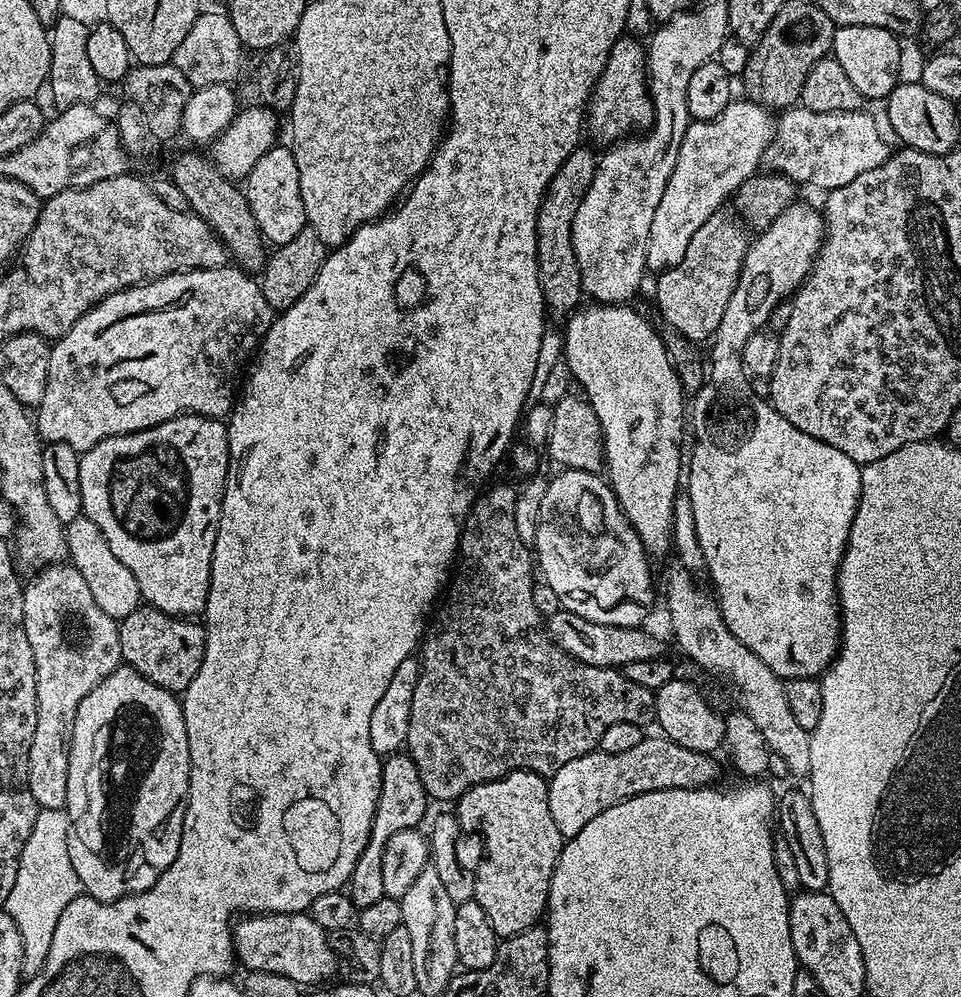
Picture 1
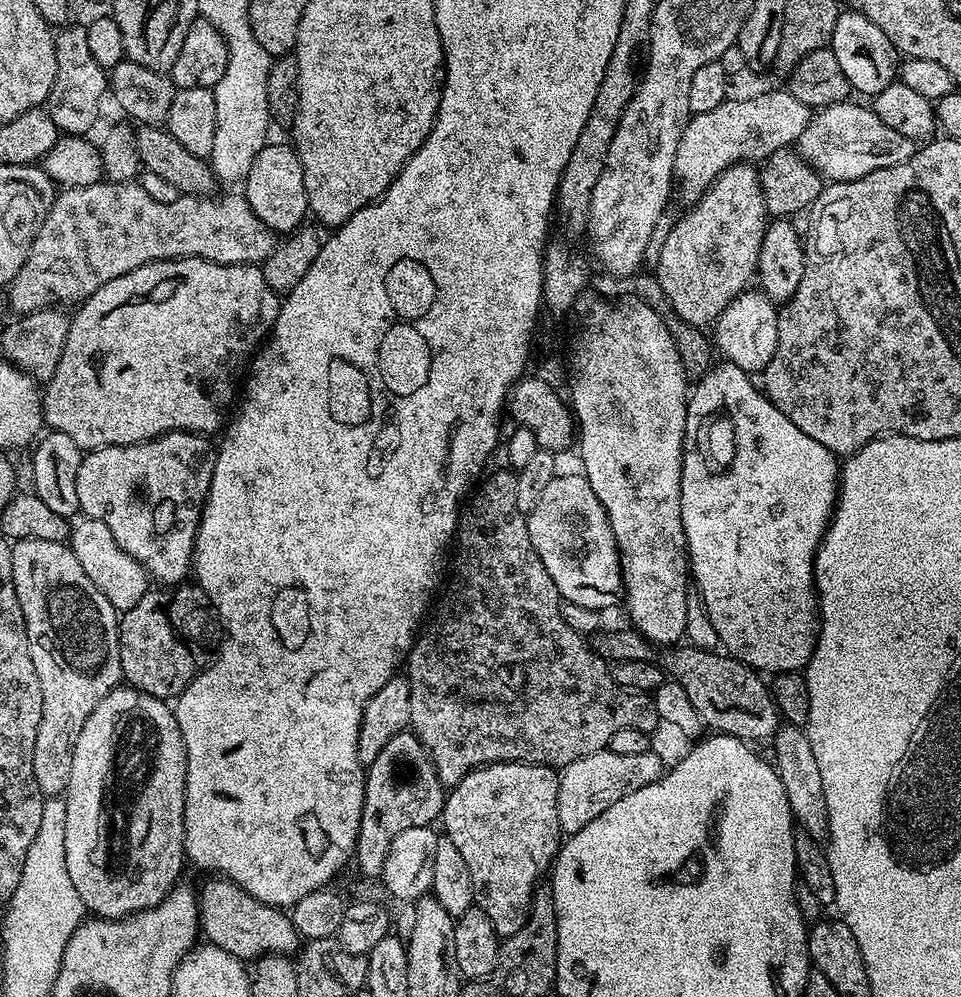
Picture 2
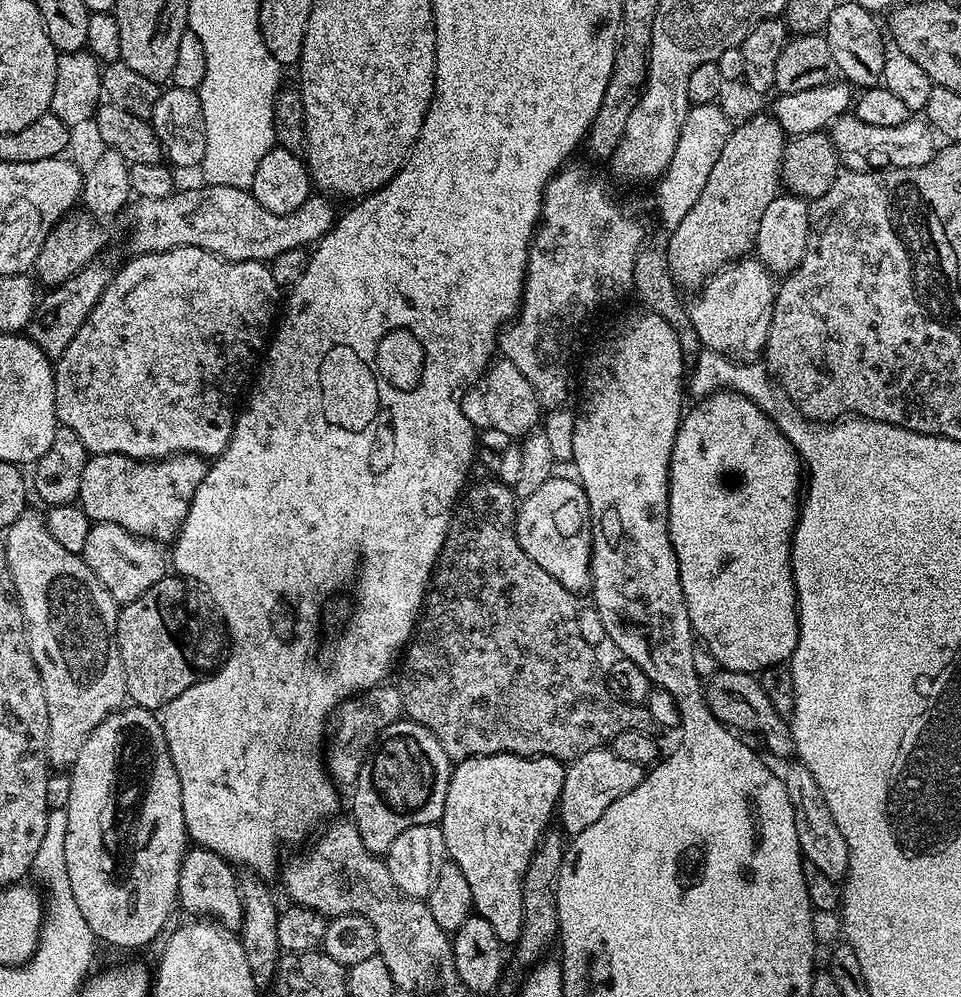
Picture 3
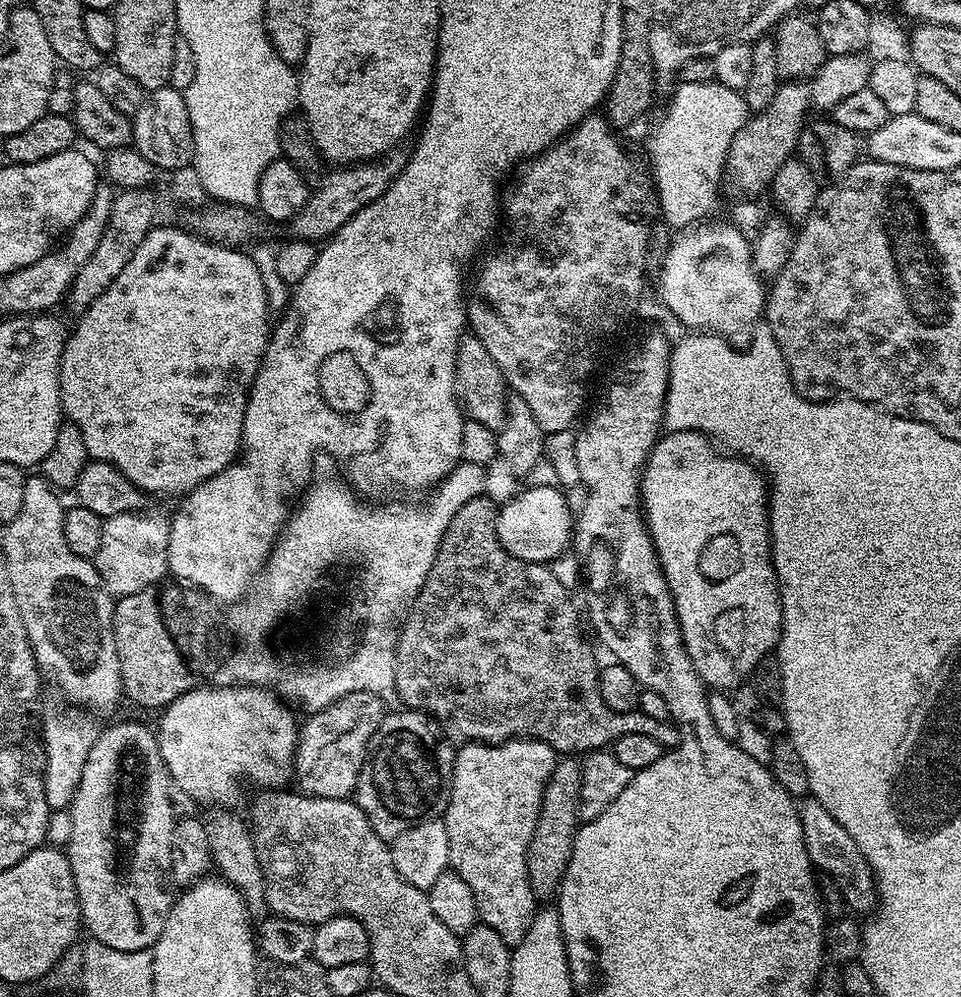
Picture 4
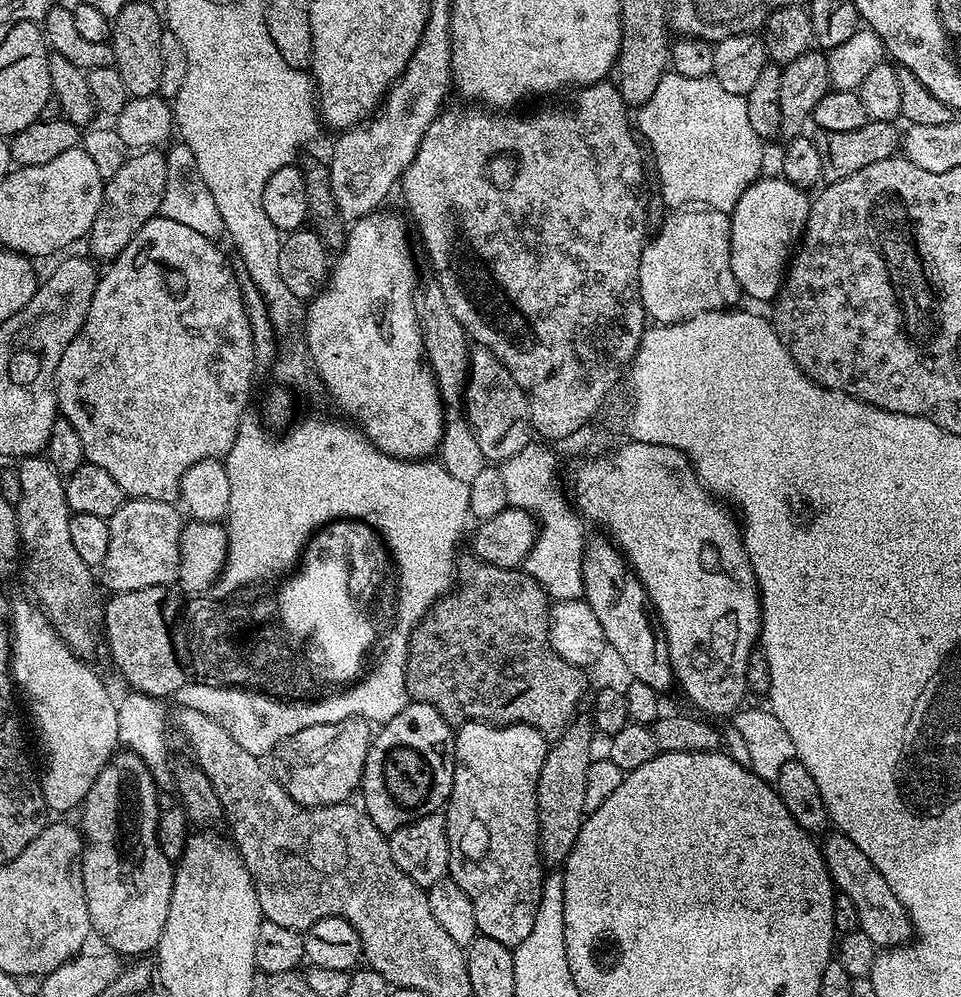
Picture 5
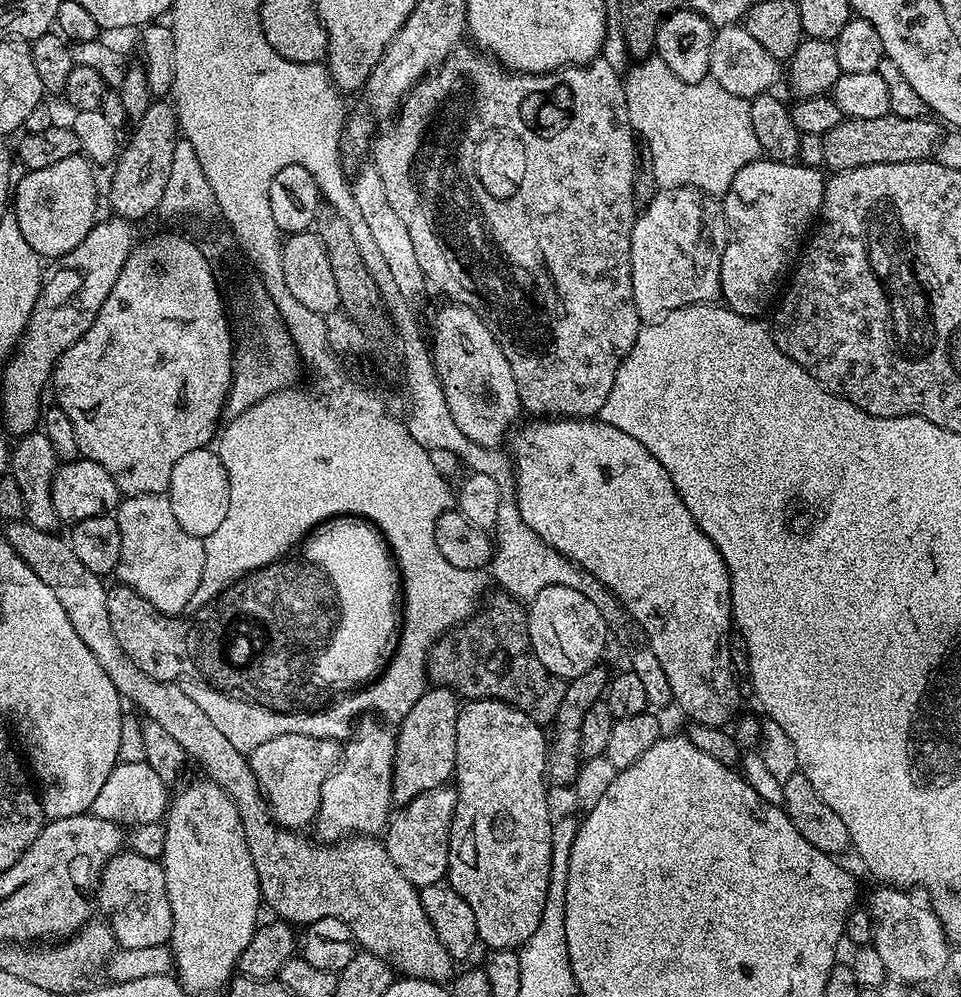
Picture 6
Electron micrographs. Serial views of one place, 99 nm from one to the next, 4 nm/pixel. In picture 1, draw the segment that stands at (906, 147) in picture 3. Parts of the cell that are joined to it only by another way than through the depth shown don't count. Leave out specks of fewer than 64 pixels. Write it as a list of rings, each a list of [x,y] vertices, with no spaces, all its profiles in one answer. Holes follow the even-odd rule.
[[[793,106],[783,109],[779,113],[778,119],[775,121],[772,130],[772,140],[766,146],[764,151],[763,167],[769,172],[777,172],[786,178],[790,178],[798,186],[809,184],[812,188],[824,188],[823,190],[831,190],[838,186],[846,186],[846,182],[854,182],[854,178],[858,178],[858,174],[862,174],[866,170],[874,170],[874,166],[882,166],[882,162],[886,162],[886,158],[890,155],[890,147],[884,141],[884,136],[880,133],[880,128],[876,125],[876,120],[872,116],[867,116],[867,111],[861,110],[858,112],[815,112],[803,106]]]

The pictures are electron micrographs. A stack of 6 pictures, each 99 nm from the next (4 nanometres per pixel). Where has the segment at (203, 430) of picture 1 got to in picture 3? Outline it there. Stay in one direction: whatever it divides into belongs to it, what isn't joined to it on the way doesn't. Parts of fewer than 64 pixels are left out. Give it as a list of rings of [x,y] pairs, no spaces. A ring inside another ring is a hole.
[[[177,452],[163,460],[135,460],[122,454],[89,455],[82,470],[78,503],[98,524],[122,526],[135,536],[168,546],[176,539],[188,513],[194,490],[206,478],[209,461],[193,452]]]

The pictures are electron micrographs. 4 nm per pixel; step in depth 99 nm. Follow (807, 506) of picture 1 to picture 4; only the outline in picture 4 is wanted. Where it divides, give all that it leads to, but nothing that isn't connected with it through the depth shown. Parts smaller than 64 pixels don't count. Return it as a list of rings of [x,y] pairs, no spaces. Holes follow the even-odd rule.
[[[668,432],[661,435],[656,445],[653,446],[648,461],[644,463],[644,476],[640,479],[640,495],[644,518],[648,521],[648,533],[652,536],[652,545],[656,548],[664,577],[670,586],[670,594],[674,598],[674,610],[678,614],[678,626],[682,630],[682,642],[686,646],[686,654],[690,654],[690,662],[694,662],[694,670],[704,679],[705,685],[712,690],[731,690],[730,688],[738,687],[744,679],[747,681],[758,664],[780,642],[782,606],[780,605],[780,587],[776,581],[776,571],[772,565],[772,550],[768,539],[768,494],[766,477],[755,464],[731,454],[721,454],[714,447],[713,441],[702,432]]]

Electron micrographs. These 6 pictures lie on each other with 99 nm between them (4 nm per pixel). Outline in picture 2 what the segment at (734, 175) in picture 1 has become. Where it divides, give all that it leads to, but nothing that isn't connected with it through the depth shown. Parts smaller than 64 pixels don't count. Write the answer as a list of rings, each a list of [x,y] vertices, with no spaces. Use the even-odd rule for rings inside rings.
[[[788,91],[764,92],[749,100],[729,98],[714,110],[697,112],[682,130],[678,154],[674,154],[674,177],[678,196],[695,202],[730,166],[763,162],[778,150],[795,145],[796,139],[812,120],[813,109],[798,102]]]

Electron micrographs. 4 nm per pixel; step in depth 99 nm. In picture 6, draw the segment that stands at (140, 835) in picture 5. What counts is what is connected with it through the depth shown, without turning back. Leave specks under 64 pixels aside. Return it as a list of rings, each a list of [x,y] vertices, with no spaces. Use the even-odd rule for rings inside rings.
[[[131,850],[117,852],[108,859],[107,866],[100,873],[94,896],[100,899],[100,908],[105,912],[103,915],[119,947],[158,946],[171,941],[172,915],[164,865],[160,860],[151,860]]]

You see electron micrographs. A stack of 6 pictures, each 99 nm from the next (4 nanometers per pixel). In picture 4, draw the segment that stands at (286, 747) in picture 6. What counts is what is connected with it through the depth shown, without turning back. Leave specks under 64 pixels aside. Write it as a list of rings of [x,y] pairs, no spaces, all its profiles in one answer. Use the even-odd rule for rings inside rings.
[[[355,692],[334,701],[320,712],[311,713],[308,721],[299,725],[294,780],[300,783],[301,793],[339,800],[349,799],[355,793],[368,747],[386,715],[384,704],[385,701],[374,694]]]

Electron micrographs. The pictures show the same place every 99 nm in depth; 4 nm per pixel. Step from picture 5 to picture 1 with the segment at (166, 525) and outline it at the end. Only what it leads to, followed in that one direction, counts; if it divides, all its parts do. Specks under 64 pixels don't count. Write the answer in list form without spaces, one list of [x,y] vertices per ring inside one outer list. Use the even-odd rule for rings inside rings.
[[[81,514],[74,518],[74,522],[65,524],[64,537],[68,547],[67,559],[78,570],[78,574],[82,574],[90,594],[94,594],[94,602],[98,602],[104,613],[110,614],[110,618],[119,622],[127,618],[134,609],[141,607],[138,581],[134,579],[134,574],[130,574],[125,564],[111,552],[106,538],[102,538],[102,530],[98,530],[98,526],[94,526],[88,516]]]

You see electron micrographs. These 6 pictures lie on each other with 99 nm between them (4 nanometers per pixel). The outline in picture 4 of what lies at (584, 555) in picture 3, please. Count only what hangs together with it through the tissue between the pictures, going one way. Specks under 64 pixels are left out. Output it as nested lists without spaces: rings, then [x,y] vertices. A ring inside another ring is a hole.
[[[548,485],[528,486],[513,497],[499,505],[496,513],[496,540],[514,558],[522,558],[526,562],[535,564],[551,565],[569,551],[574,540],[574,511],[568,505],[568,500],[563,496],[565,493],[559,487]]]

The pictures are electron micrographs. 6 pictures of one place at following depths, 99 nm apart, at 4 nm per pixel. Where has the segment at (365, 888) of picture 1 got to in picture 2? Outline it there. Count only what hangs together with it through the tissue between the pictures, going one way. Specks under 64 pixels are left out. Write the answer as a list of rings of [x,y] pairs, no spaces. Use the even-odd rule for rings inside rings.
[[[408,730],[390,738],[390,742],[382,746],[382,754],[366,768],[362,818],[354,853],[354,864],[356,860],[361,874],[368,880],[379,881],[384,874],[390,842],[394,842],[402,830],[435,825],[441,819],[445,799],[445,785],[441,784],[420,739]]]

